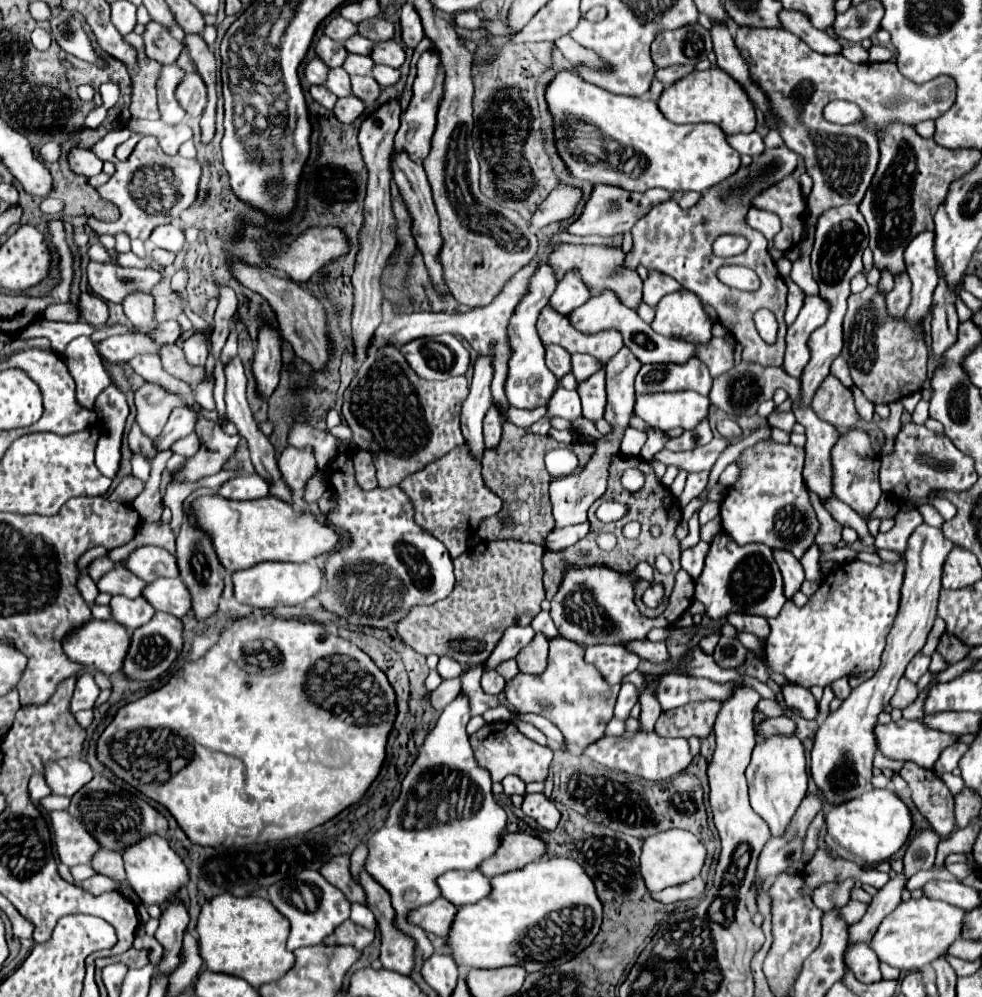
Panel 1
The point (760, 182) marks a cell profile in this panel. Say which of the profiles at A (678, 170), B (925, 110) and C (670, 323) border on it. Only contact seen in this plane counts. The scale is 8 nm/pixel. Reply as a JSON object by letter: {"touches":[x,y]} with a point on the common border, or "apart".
{"A":{"touches":[721,180]},"B":{"touches":[794,152]},"C":{"touches":[693,293]}}

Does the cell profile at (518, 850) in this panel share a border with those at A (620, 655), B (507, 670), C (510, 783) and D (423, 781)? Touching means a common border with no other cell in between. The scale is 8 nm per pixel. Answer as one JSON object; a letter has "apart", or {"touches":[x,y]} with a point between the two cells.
{"A":"apart","B":"apart","C":"apart","D":{"touches":[495,851]}}

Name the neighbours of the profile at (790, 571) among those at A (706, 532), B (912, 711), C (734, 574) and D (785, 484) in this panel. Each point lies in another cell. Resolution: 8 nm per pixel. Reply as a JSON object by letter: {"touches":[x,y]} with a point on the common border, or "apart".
{"A":"apart","B":"apart","C":{"touches":[775,561]},"D":{"touches":[788,550]}}

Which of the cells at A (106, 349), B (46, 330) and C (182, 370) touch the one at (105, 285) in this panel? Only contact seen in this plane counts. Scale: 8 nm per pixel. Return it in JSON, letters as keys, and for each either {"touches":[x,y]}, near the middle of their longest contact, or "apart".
{"A":"apart","B":"apart","C":"apart"}

